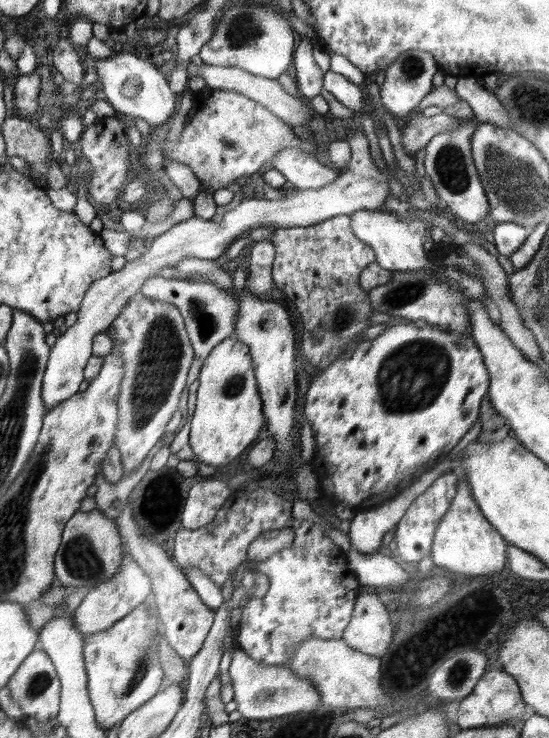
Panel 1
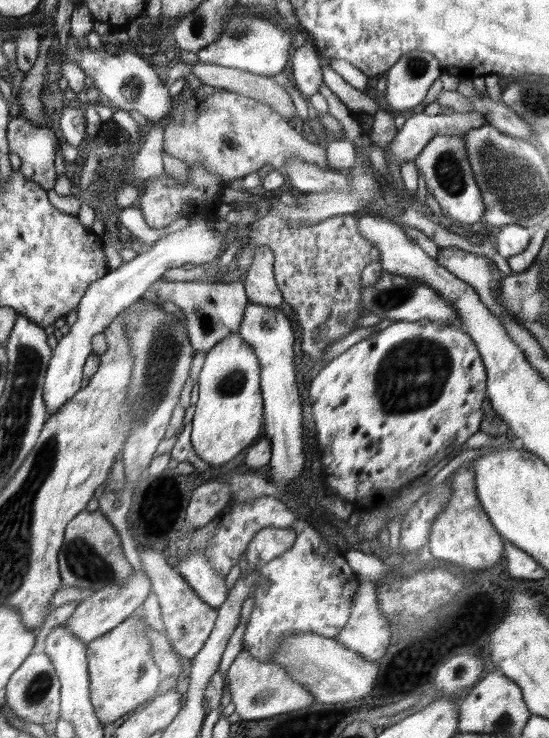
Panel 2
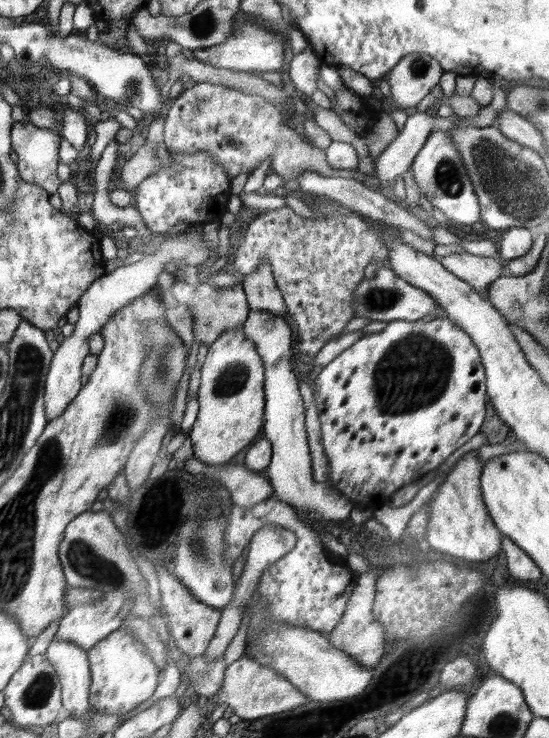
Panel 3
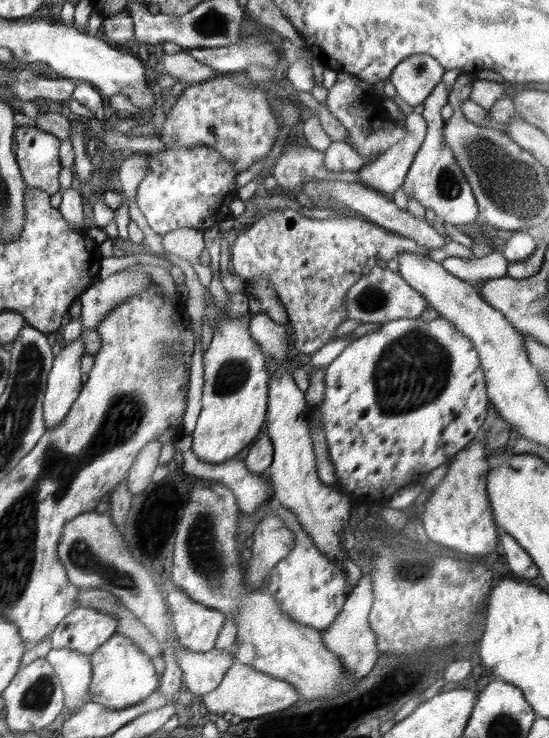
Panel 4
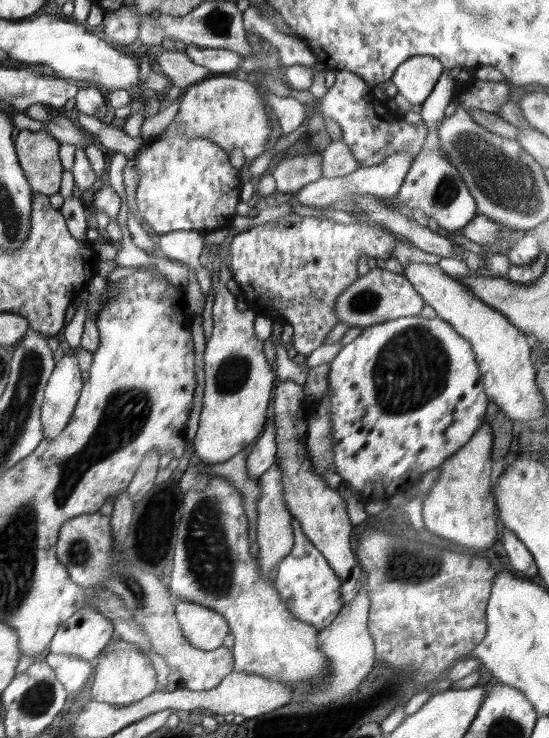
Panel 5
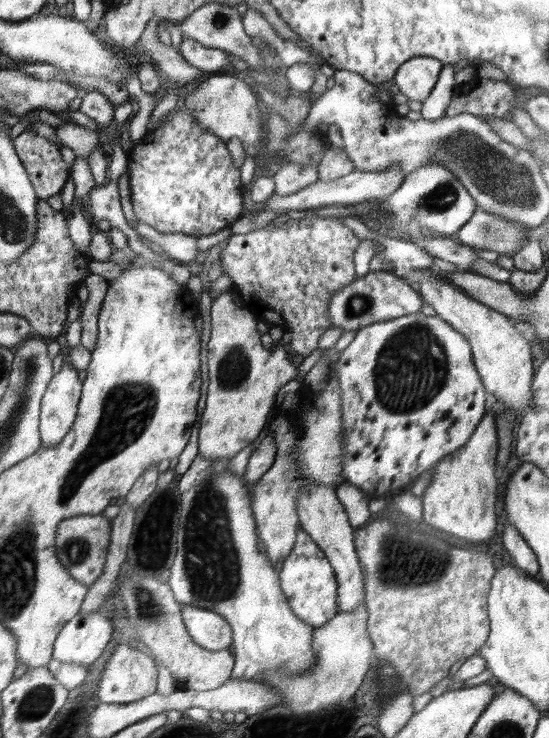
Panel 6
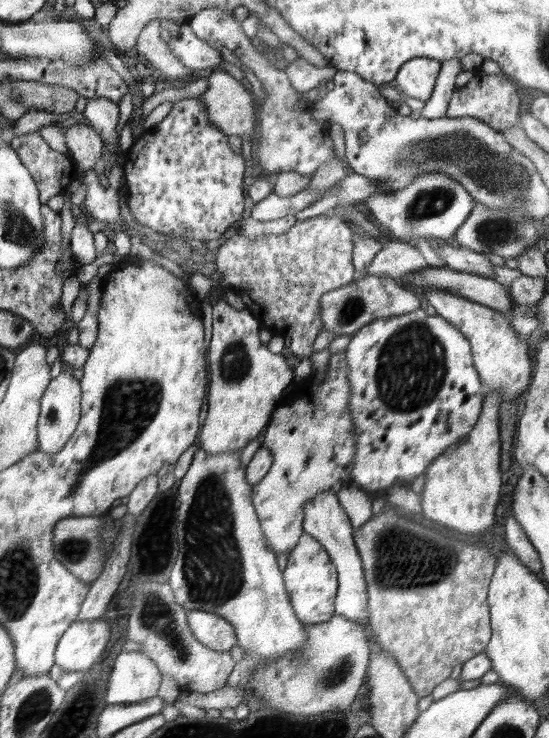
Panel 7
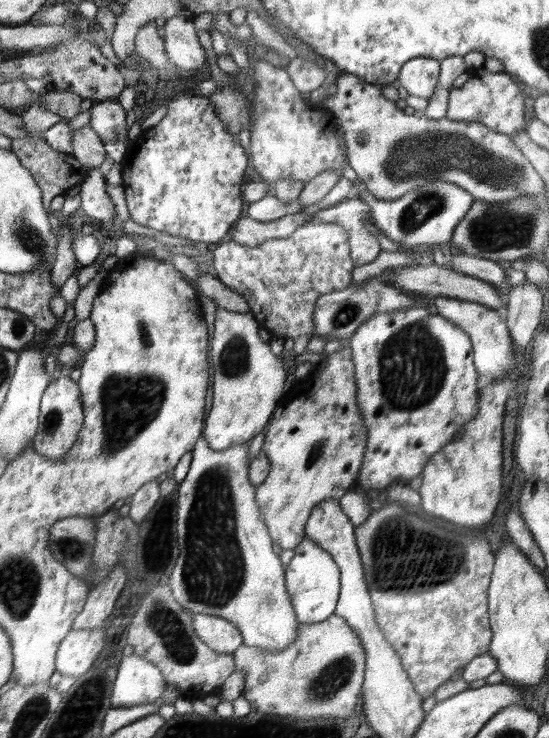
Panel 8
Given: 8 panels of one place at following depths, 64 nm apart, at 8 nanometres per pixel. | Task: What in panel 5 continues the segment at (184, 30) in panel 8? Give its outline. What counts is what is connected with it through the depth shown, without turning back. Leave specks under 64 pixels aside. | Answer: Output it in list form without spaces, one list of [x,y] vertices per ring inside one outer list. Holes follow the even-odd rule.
[[[186,44],[183,50],[194,63],[210,69],[214,74],[225,74],[236,70],[240,62],[245,59],[244,55],[224,48],[200,48],[194,44]]]

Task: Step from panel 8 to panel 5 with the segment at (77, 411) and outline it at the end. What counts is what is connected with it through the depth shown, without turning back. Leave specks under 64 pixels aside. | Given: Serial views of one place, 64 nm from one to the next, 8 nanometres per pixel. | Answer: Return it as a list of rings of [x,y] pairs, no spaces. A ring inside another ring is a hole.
[[[78,348],[70,350],[55,363],[48,379],[41,407],[43,436],[54,438],[72,419],[82,387],[82,371],[78,367]]]

